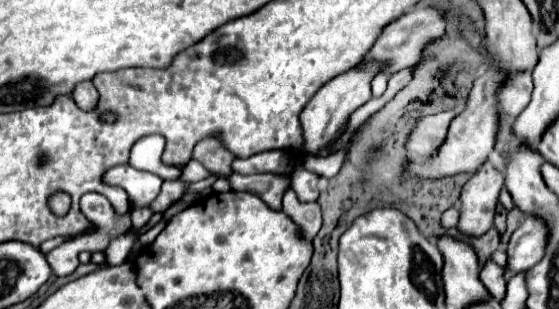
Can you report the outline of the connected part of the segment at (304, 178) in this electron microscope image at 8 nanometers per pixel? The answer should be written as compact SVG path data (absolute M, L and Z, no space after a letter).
M294 170L290 178L290 186L302 202L314 202L318 198L318 176L308 170Z

